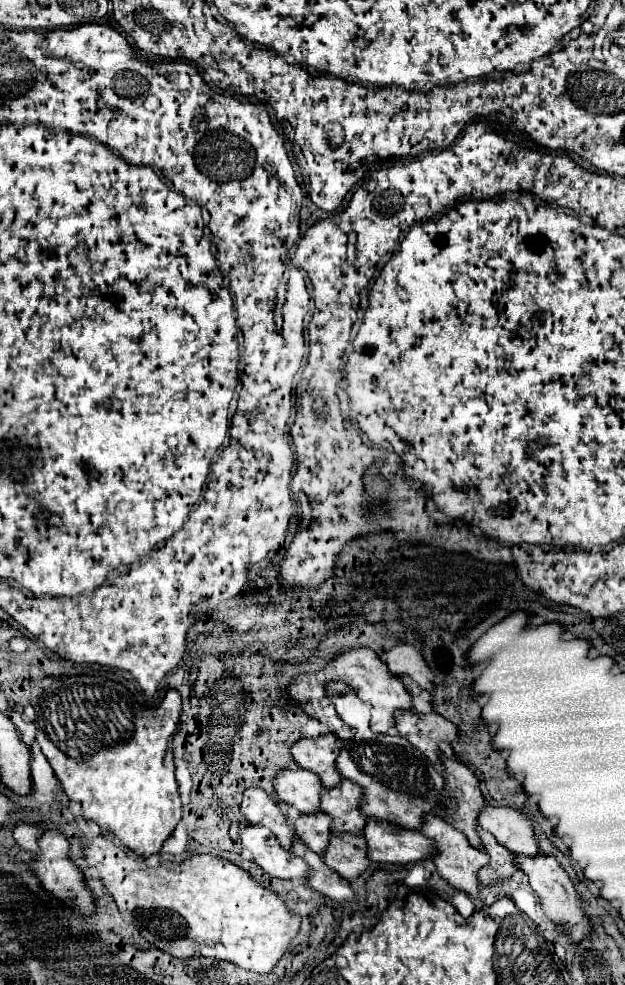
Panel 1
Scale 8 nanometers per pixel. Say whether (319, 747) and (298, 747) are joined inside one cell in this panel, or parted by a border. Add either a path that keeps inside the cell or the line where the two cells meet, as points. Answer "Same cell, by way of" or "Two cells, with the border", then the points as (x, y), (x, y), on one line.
Same cell, by way of (308, 746)

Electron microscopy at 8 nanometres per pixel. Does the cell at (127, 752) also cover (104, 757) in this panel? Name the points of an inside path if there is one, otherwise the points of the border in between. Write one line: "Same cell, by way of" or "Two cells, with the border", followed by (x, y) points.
Same cell, by way of (116, 756)

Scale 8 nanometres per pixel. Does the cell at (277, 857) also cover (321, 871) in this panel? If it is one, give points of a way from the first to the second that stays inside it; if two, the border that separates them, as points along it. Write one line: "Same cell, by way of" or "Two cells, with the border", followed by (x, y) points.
Two cells, with the border (292, 853), (305, 860), (309, 865), (311, 873), (308, 875), (305, 883)

